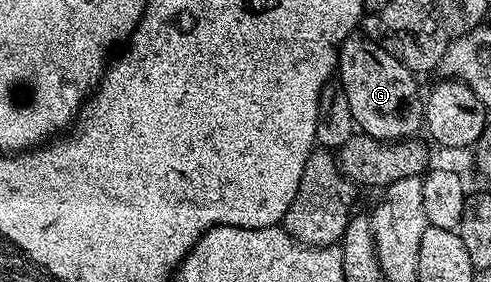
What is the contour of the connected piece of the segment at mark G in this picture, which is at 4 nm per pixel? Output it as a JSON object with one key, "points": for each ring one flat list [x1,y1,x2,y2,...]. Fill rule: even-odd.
{"points":[[356,32,346,38,339,47,337,78,348,96,356,127,362,133,383,142,399,142,414,138,422,131,425,122,425,104,422,93,419,94,416,82,418,79,408,66,401,64,401,60,397,60,397,56,388,52,382,41,370,42,362,32]]}

